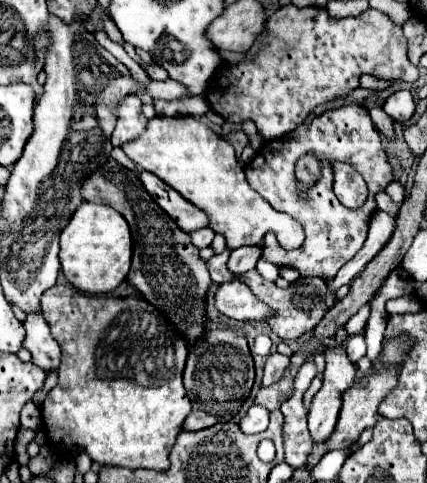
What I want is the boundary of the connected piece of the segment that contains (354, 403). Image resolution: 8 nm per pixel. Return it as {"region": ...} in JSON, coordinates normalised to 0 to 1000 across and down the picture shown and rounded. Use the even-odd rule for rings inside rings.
{"region":[[[937,698],[937,702],[923,702],[913,710],[899,714],[899,727],[895,727],[895,739],[904,747],[904,760],[881,768],[871,764],[871,776],[857,776],[852,785],[862,785],[862,797],[824,797],[824,805],[815,805],[801,822],[801,847],[796,847],[796,863],[792,863],[792,876],[778,892],[778,901],[759,913],[759,917],[740,917],[731,938],[721,942],[721,954],[717,963],[721,967],[735,967],[745,963],[745,954],[768,938],[768,934],[782,934],[782,930],[815,930],[824,917],[838,913],[843,896],[862,884],[876,884],[885,876],[885,839],[890,830],[909,818],[909,810],[932,793],[932,772],[927,772],[927,760],[932,752],[946,743],[946,723],[956,718],[956,698]]]}

